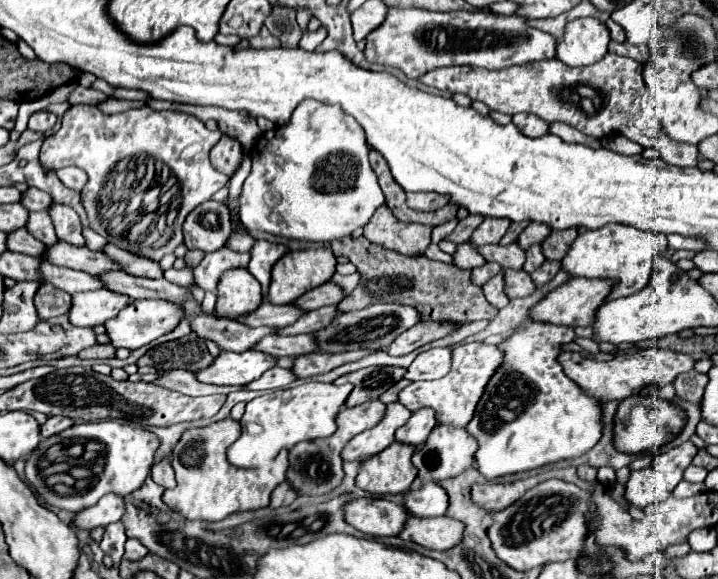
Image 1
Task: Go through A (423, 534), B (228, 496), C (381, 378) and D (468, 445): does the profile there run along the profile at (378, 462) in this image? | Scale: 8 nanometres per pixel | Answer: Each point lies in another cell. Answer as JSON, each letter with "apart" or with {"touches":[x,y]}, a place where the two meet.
{"A":"apart","B":"apart","C":"apart","D":{"touches":[412,463]}}

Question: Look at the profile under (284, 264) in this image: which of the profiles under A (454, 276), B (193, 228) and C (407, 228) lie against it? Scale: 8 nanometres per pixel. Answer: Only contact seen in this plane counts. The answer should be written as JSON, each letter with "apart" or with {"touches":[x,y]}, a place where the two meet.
{"A":{"touches":[329,249]},"B":"apart","C":"apart"}

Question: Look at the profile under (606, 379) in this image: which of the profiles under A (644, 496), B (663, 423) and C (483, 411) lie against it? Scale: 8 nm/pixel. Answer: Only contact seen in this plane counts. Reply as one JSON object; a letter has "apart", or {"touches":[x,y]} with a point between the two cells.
{"A":"apart","B":{"touches":[628,397]},"C":{"touches":[574,381]}}

